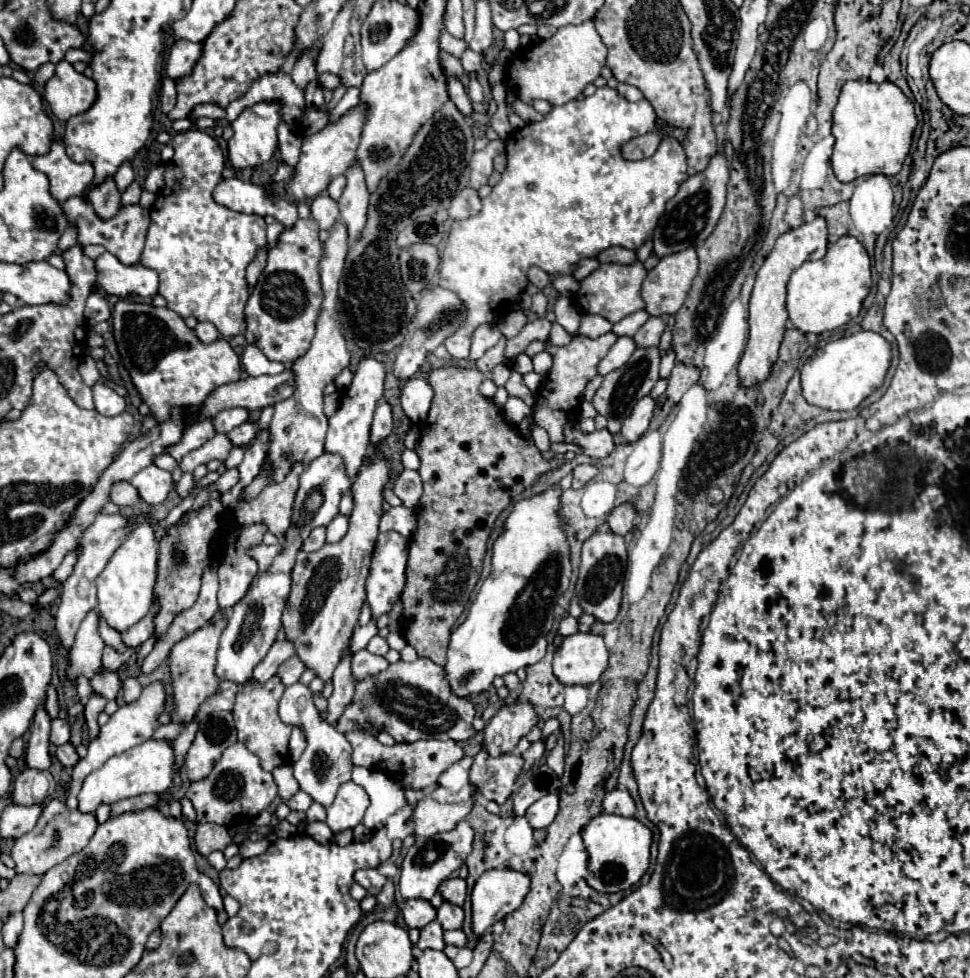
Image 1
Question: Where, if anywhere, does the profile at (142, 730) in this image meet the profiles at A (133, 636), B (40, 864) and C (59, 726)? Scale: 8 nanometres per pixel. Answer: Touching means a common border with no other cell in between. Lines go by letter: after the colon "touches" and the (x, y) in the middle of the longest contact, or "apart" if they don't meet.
A: apart
B: touches (69, 807)
C: apart

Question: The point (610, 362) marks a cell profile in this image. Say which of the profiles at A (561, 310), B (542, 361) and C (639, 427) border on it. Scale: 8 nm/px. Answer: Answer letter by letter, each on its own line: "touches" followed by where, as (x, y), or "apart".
A: apart
B: apart
C: apart

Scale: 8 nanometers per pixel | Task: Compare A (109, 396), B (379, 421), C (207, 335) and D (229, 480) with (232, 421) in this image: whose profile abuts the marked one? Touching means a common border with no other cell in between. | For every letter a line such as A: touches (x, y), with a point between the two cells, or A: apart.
A: apart
B: apart
C: apart
D: apart

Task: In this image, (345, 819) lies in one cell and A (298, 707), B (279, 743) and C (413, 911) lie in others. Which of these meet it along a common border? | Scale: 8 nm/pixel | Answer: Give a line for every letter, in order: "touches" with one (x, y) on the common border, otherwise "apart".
A: touches (337, 791)
B: apart
C: apart

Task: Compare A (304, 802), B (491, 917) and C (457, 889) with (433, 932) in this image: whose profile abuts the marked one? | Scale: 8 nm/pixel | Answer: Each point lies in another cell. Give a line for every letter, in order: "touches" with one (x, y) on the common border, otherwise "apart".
A: apart
B: apart
C: apart

